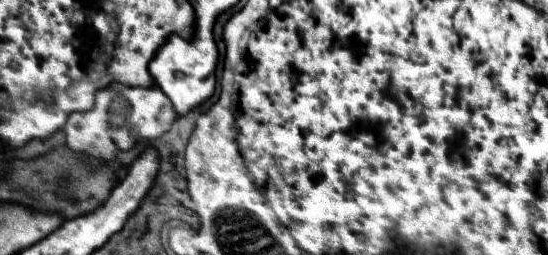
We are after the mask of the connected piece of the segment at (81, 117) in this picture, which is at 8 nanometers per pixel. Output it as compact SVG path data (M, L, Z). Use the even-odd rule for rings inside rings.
M112 82L102 90L96 90L94 106L86 112L72 112L64 124L68 132L68 146L80 152L88 152L94 160L114 162L114 152L118 148L130 150L138 140L156 140L174 124L176 114L172 102L156 86L124 86Z

